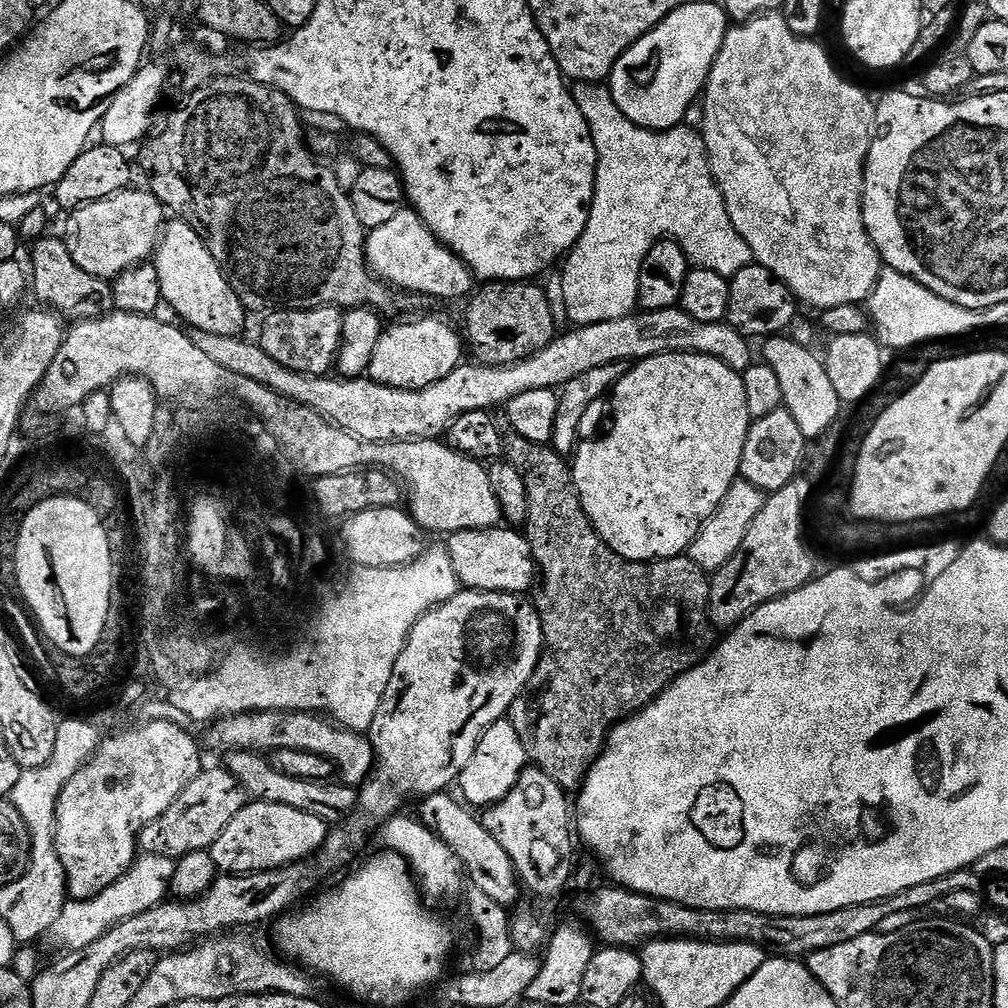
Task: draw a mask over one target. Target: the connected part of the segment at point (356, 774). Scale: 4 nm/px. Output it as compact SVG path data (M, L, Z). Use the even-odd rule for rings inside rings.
M253 712L237 720L240 721L236 724L236 732L228 725L228 722L221 723L224 725L216 732L217 742L225 744L225 749L259 750L264 754L282 748L306 750L310 754L318 754L319 756L326 757L327 760L334 765L339 779L349 786L359 786L363 784L374 767L371 739L369 739L365 733L351 732L349 728L340 727L339 724L333 722L331 719L325 718L323 715L310 712Z

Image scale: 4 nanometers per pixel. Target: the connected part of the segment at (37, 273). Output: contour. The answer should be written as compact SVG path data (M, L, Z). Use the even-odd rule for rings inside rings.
M45 238L31 245L32 270L30 266L30 288L36 291L41 305L47 306L57 316L68 322L81 320L97 320L99 316L107 316L113 311L112 285L109 281L98 278L94 274L86 274L74 258L70 258L70 250L63 239Z

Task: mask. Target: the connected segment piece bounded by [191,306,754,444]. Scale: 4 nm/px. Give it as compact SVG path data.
M678 306L675 308L663 308L646 312L637 310L631 316L614 318L614 322L598 322L597 324L585 324L571 329L573 332L557 335L551 344L534 354L528 360L519 360L517 364L509 364L507 368L489 368L481 366L479 363L461 363L459 368L454 369L442 382L434 382L422 390L398 390L390 386L382 386L378 382L367 378L357 378L345 380L327 376L307 376L301 372L290 370L282 366L282 362L274 362L266 350L262 350L259 343L252 344L240 336L223 336L222 334L206 334L205 332L193 331L191 337L193 342L222 370L226 370L235 376L241 376L247 380L258 382L270 390L274 390L278 395L294 401L295 404L306 406L314 410L319 416L324 416L332 424L337 424L342 430L354 434L367 444L388 444L392 440L435 440L443 437L448 431L448 427L460 416L471 412L487 412L496 410L496 407L507 405L509 400L513 400L518 394L526 394L526 390L542 390L550 388L559 390L565 384L569 384L574 378L586 374L590 370L598 370L602 366L611 364L624 364L625 362L639 362L667 352L696 352L699 356L709 356L715 360L721 360L730 370L744 373L754 363L752 348L749 337L743 336L737 328L730 326L726 322L698 322L698 318L690 318Z

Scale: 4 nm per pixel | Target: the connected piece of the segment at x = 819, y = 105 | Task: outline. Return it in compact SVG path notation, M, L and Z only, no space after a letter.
M761 14L755 20L746 20L729 27L718 50L718 58L708 75L708 83L704 85L702 135L708 151L710 170L726 202L726 214L730 214L730 222L734 222L734 230L746 238L746 246L750 246L753 261L774 273L796 295L801 305L809 304L817 310L825 310L847 304L863 305L880 280L882 261L880 252L872 245L864 221L864 164L868 161L868 151L876 131L876 104L858 85L843 80L836 73L827 50L816 42L812 38L796 36L780 14Z

